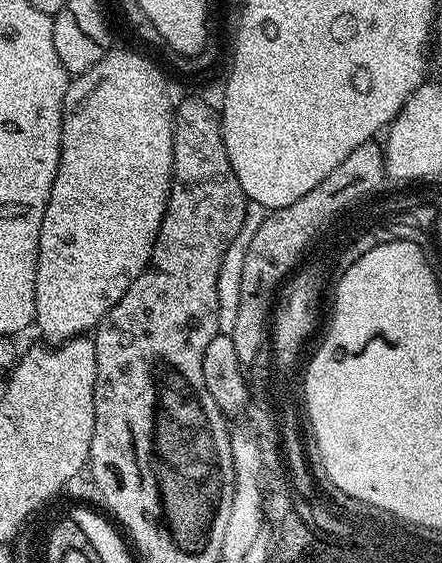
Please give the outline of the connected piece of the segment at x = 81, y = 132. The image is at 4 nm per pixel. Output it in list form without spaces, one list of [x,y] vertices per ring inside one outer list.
[[[110,48],[109,52],[95,63],[86,73],[78,73],[70,80],[67,95],[63,99],[61,116],[61,154],[55,183],[47,207],[43,211],[43,227],[39,231],[39,255],[35,271],[35,329],[38,329],[49,343],[69,341],[96,330],[97,324],[105,317],[105,312],[139,279],[139,275],[149,265],[157,236],[161,234],[161,224],[165,208],[169,202],[169,184],[173,181],[173,114],[174,98],[169,98],[169,85],[161,74],[161,69],[153,61],[148,61],[141,53],[132,53],[129,49]]]

